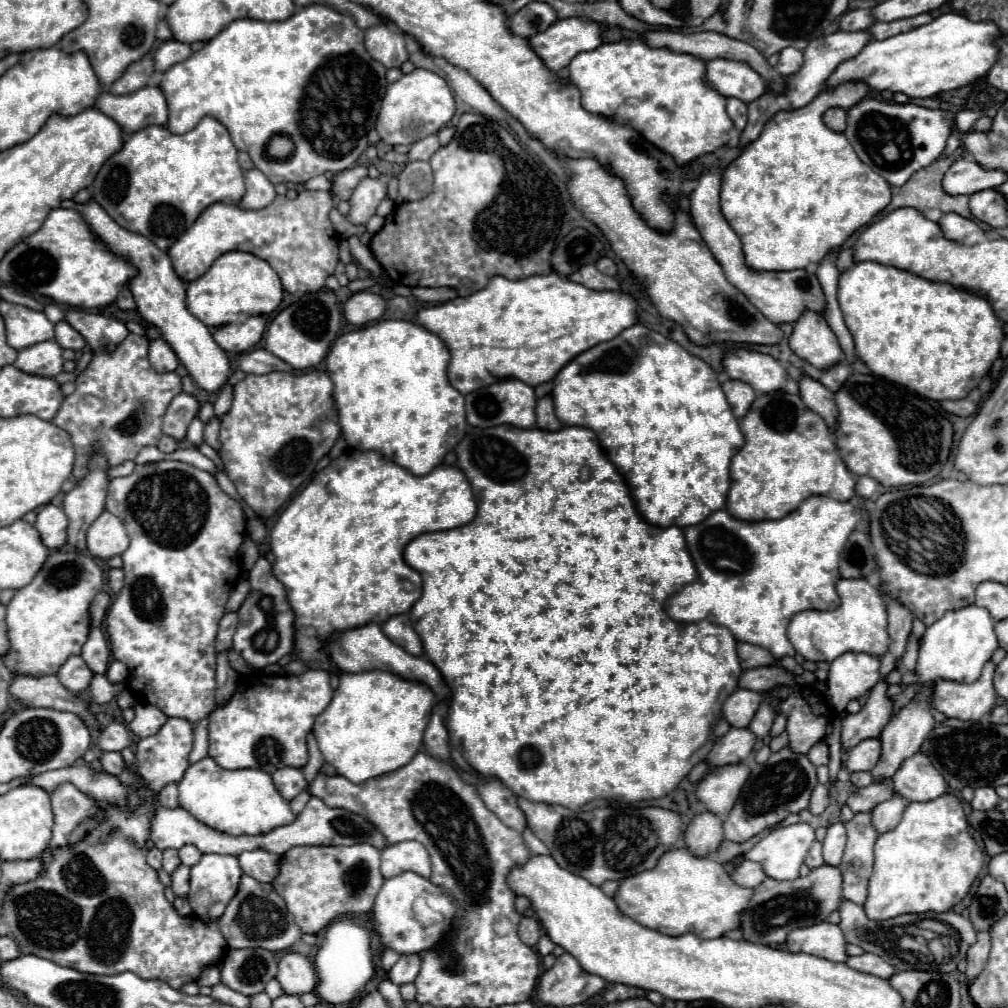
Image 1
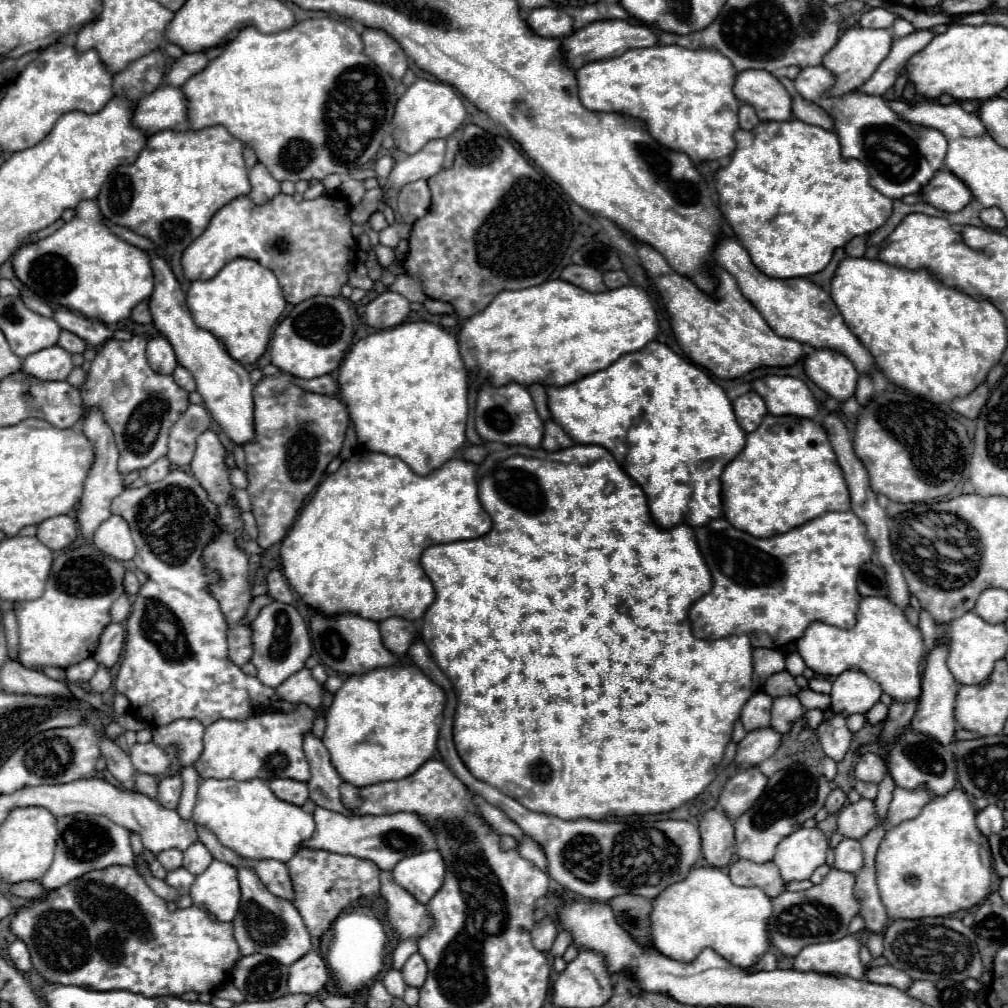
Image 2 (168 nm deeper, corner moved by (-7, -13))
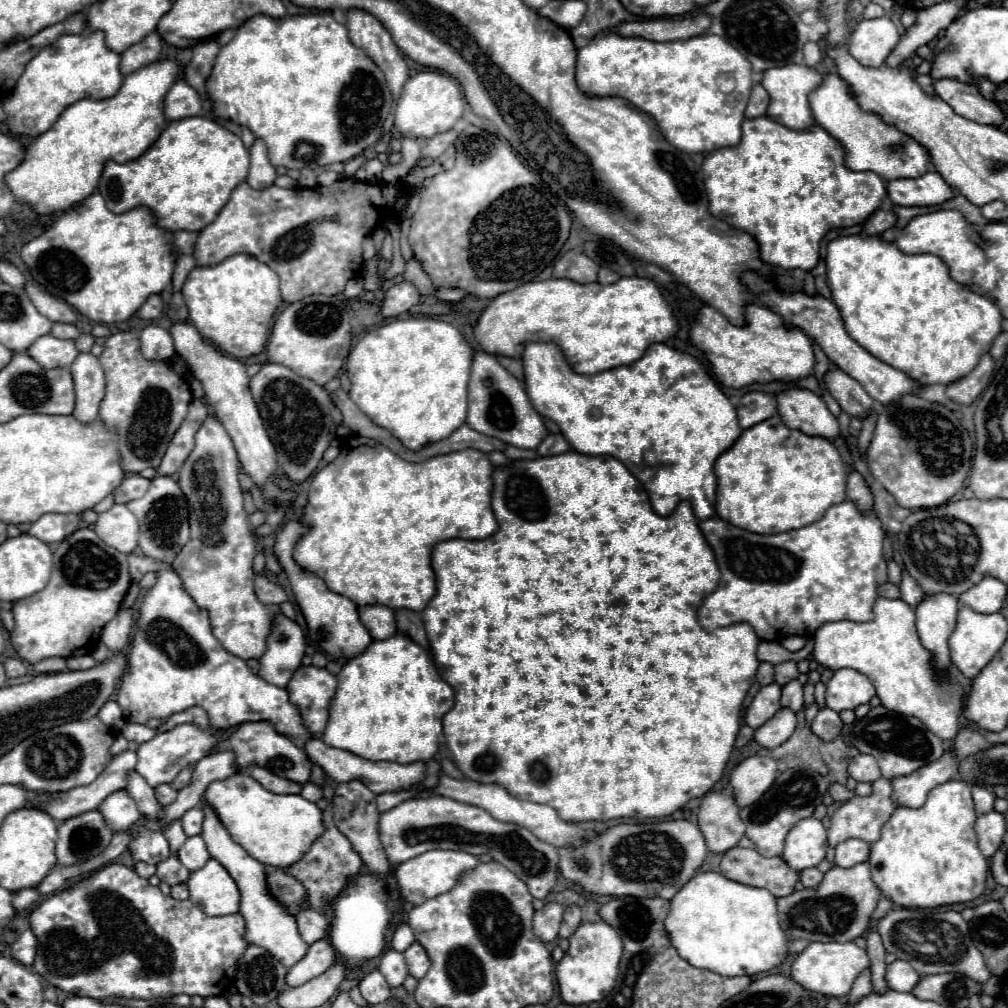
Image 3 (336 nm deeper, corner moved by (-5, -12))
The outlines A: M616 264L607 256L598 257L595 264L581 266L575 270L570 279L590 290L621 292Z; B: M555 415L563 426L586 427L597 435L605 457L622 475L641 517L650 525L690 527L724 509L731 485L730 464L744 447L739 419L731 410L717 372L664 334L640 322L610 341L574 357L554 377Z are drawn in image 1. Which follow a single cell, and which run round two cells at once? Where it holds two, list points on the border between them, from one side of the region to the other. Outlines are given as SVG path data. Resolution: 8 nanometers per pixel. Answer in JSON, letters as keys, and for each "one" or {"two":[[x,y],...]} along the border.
{"A":{"two":[[595,264],[605,274],[616,277]]},"B":"one"}

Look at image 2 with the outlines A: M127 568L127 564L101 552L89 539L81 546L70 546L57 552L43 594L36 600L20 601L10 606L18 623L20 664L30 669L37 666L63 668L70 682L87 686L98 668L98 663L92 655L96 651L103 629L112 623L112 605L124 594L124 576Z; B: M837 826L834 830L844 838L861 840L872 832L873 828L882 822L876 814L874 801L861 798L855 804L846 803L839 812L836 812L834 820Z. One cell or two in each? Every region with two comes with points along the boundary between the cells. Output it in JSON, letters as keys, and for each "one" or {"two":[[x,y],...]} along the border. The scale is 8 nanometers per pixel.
{"A":{"two":[[91,657],[86,657],[63,668]]},"B":"one"}

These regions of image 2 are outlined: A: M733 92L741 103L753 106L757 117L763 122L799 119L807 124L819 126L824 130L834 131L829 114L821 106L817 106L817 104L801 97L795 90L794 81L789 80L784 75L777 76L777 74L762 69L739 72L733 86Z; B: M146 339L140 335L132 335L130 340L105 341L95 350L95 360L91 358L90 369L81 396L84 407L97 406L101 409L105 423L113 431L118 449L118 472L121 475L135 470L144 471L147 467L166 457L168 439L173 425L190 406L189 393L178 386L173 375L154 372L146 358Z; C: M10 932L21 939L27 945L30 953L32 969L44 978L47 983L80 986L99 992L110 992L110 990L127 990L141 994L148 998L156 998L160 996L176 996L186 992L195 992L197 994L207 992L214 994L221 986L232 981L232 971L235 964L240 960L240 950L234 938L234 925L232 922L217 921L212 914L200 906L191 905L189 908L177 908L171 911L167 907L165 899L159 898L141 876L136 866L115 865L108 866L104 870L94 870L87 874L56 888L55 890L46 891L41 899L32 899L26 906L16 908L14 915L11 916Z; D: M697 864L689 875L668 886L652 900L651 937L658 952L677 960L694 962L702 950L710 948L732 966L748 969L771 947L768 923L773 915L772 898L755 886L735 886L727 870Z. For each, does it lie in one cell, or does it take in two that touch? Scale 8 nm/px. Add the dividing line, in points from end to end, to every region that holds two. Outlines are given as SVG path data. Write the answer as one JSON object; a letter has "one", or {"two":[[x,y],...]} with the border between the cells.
{"A":{"two":[[778,76],[777,78],[791,97],[791,110],[794,118]]},"B":"one","C":"one","D":"one"}

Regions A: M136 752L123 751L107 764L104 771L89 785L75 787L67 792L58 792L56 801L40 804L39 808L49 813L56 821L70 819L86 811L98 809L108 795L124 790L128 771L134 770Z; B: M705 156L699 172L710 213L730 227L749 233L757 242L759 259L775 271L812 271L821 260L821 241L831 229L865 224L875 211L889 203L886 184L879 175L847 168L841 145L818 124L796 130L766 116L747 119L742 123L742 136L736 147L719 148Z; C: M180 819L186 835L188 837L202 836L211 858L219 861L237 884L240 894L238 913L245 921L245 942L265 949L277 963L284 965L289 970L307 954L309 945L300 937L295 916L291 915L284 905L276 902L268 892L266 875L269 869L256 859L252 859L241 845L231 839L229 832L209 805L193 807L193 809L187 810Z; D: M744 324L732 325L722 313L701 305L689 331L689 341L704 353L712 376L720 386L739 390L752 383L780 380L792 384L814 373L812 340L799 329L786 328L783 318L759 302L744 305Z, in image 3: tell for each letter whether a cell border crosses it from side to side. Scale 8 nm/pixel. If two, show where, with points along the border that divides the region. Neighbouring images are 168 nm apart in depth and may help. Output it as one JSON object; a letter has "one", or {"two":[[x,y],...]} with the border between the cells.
{"A":"one","B":"one","C":{"two":[[203,806],[204,815],[201,835]]},"D":"one"}

